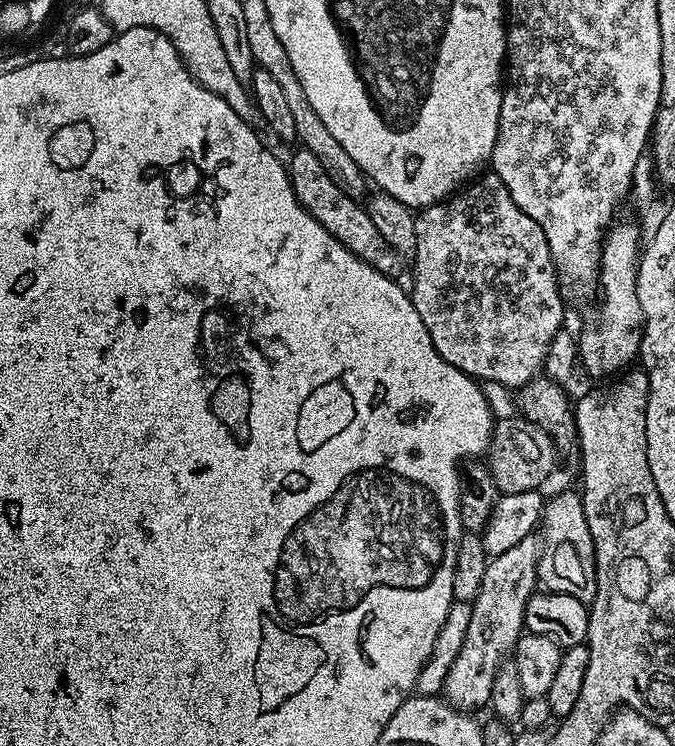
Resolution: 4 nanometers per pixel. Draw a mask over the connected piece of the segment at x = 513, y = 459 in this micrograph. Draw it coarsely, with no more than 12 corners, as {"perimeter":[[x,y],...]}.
{"perimeter":[[497,419],[486,461],[504,494],[539,489],[556,468],[552,435]]}

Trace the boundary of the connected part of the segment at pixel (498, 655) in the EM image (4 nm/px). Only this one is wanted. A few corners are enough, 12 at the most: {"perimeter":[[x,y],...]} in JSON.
{"perimeter":[[542,540],[489,559],[443,699],[471,713],[525,631]]}

